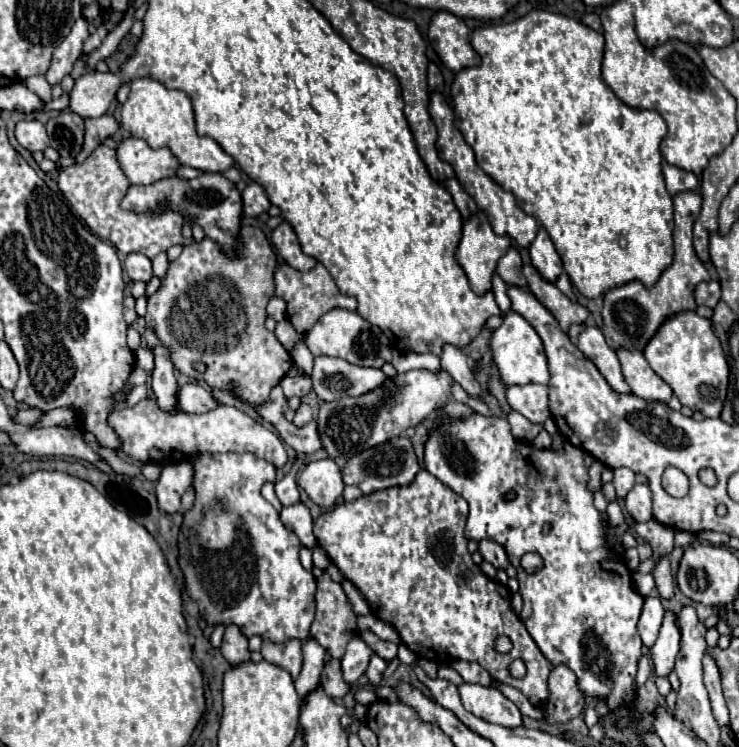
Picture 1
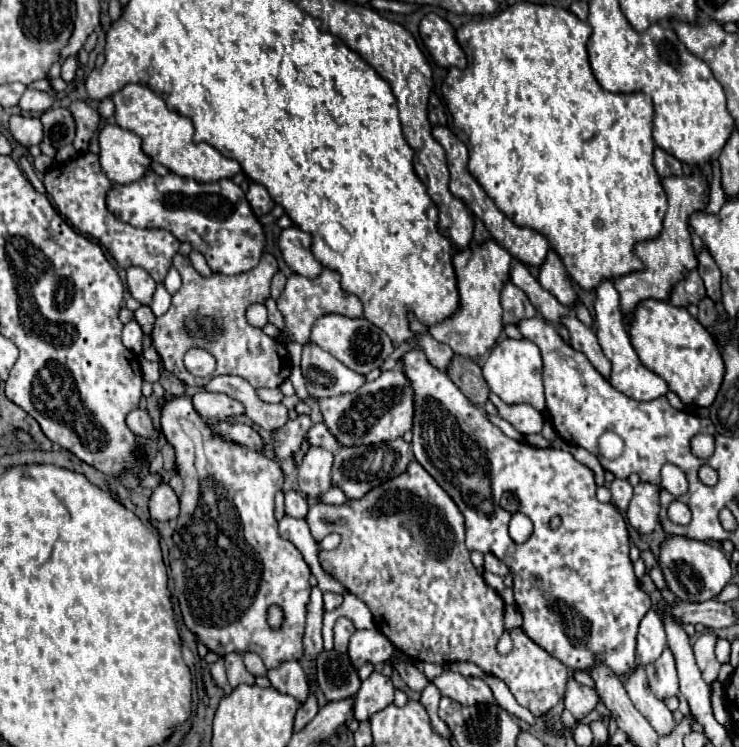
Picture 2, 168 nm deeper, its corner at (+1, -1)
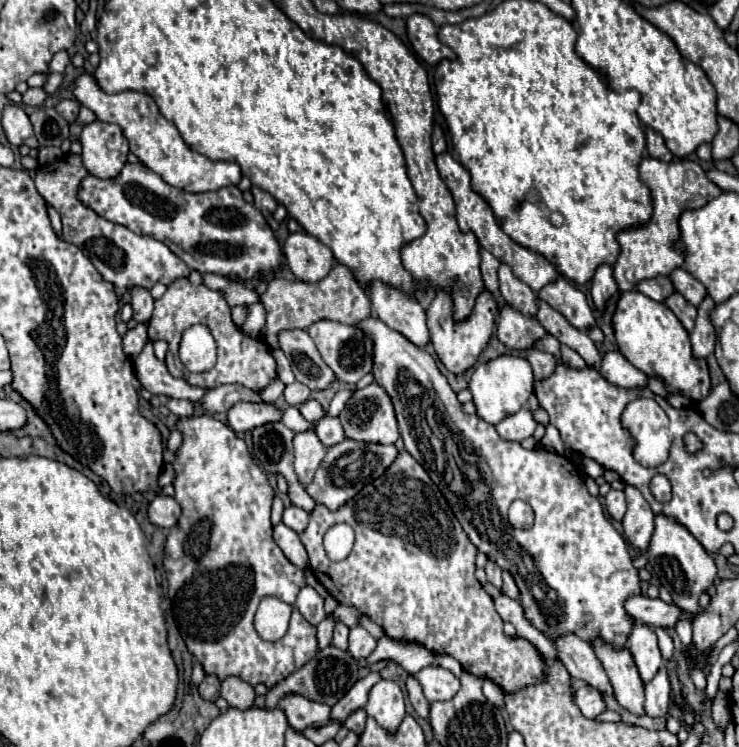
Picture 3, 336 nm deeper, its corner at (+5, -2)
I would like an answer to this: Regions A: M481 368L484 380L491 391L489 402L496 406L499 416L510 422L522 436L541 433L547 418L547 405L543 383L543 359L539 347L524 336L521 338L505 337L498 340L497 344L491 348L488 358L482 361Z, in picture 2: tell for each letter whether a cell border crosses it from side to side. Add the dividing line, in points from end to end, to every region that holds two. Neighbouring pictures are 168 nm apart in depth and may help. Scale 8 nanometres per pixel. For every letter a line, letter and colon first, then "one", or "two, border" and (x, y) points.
A: two, border (491, 392), (497, 394), (505, 402), (529, 402), (545, 415)

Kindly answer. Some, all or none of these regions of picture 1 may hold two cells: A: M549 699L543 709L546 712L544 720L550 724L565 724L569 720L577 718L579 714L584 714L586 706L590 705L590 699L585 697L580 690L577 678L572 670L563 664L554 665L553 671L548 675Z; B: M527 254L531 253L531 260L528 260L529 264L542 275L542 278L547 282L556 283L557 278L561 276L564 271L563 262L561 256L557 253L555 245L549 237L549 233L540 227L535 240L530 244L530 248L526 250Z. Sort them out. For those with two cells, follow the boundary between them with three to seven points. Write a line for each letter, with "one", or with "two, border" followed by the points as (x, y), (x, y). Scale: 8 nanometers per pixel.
A: one
B: one

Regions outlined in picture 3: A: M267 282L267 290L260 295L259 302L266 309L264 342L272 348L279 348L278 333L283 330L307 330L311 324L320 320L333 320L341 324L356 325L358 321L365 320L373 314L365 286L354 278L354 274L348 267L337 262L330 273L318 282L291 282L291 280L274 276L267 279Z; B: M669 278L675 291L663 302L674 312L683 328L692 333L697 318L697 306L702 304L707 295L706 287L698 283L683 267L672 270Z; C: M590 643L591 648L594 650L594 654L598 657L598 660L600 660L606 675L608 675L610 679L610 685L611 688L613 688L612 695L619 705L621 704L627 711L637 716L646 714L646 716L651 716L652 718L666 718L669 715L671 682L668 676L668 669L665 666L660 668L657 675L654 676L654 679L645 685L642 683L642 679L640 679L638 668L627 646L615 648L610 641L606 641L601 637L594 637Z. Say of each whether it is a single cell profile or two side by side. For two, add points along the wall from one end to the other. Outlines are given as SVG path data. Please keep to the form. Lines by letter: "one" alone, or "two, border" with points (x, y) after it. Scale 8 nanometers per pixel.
A: one
B: two, border (675, 291), (681, 293), (696, 307)
C: two, border (645, 685), (642, 705), (642, 710), (645, 713)

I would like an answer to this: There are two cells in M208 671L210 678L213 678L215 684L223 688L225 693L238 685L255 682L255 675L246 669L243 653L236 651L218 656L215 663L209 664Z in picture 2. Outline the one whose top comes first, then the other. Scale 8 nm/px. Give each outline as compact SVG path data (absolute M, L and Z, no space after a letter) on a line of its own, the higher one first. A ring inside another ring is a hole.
M236 651L226 653L226 655L223 655L223 662L230 689L241 684L253 684L255 682L255 675L252 675L246 669L243 653Z
M218 656L215 663L209 664L208 671L210 672L210 678L215 680L215 684L224 689L227 693L230 691L230 686L227 684L227 673L224 668L223 656Z

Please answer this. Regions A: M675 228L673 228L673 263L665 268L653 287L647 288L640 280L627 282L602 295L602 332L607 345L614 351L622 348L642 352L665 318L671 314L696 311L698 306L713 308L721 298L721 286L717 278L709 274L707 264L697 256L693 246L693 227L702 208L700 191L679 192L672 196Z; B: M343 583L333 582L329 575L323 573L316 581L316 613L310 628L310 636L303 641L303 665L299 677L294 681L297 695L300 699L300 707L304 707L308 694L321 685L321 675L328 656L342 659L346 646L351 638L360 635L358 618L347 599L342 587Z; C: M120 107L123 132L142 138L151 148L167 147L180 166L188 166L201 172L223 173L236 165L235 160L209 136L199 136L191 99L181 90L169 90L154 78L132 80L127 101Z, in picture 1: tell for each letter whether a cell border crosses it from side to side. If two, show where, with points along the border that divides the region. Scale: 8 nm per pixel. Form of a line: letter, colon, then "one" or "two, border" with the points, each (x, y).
A: two, border (712, 277), (707, 281), (701, 281), (693, 289), (694, 301), (698, 305)
B: two, border (310, 636), (320, 645), (328, 655)
C: one

